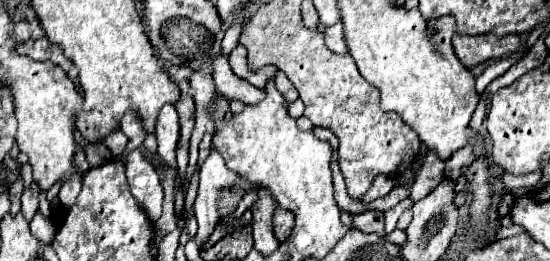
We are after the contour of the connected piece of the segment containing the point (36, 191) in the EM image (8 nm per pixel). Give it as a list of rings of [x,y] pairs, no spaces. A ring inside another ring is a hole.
[[[34,181],[24,193],[22,193],[22,215],[30,221],[38,209],[38,195],[40,195],[40,187]]]

